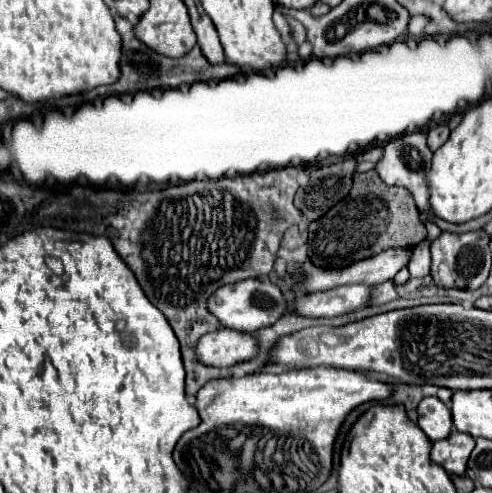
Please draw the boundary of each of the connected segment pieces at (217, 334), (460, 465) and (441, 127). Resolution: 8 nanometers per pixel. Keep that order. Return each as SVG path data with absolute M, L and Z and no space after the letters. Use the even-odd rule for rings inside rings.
M222 328L204 334L196 342L196 362L202 362L202 366L226 368L236 362L250 360L256 350L258 342L250 334Z
M452 432L448 438L432 444L430 458L448 474L466 474L466 462L474 448L474 438L462 432Z
M438 124L428 130L428 148L434 152L438 146L442 146L450 136L450 128L446 124Z

